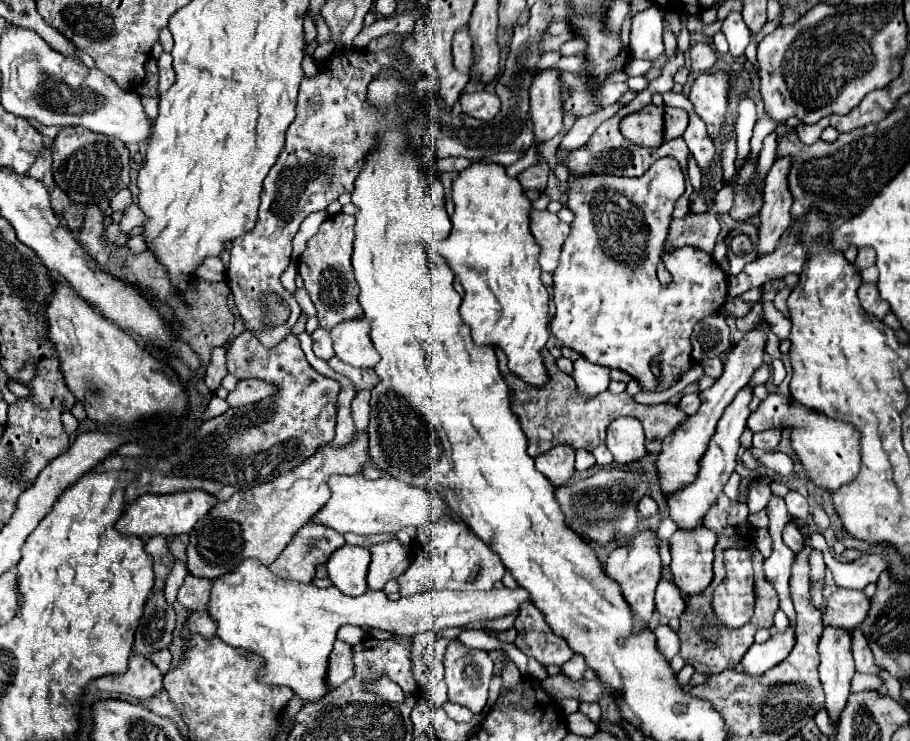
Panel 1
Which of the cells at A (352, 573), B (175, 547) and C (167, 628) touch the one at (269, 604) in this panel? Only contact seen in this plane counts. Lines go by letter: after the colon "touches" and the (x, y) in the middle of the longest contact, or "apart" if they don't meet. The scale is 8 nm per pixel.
A: touches (348, 594)
B: apart
C: apart

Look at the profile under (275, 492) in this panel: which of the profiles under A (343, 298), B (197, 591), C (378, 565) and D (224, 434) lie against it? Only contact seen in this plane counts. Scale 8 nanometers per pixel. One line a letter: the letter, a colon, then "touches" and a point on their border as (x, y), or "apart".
A: apart
B: touches (200, 577)
C: apart
D: touches (275, 477)

